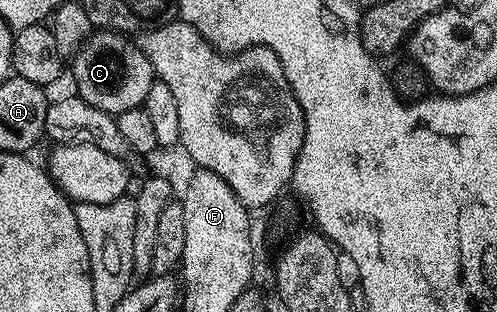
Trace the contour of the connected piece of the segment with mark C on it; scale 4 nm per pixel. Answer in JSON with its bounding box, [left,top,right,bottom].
[69,30,157,117]

